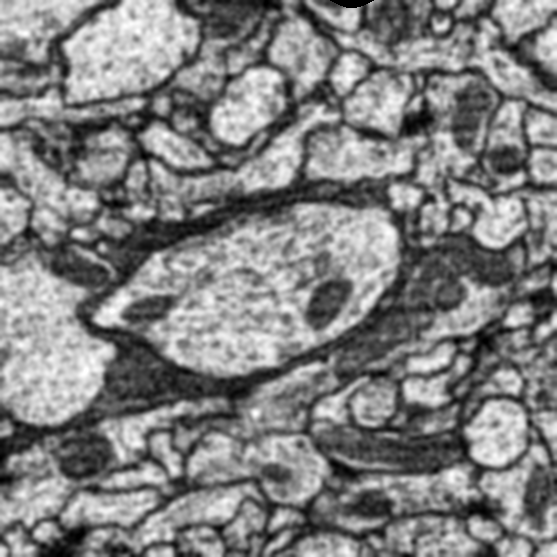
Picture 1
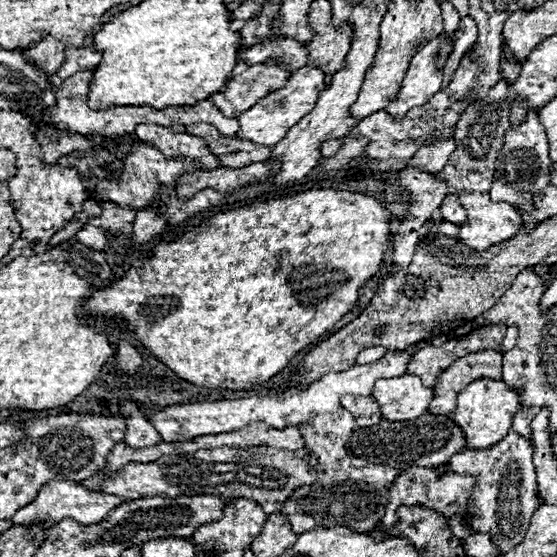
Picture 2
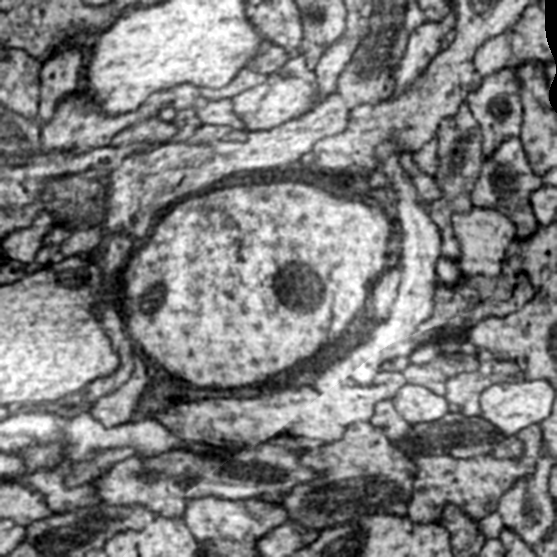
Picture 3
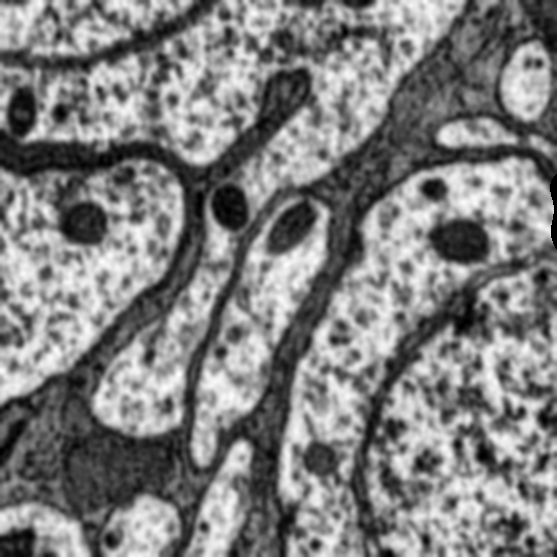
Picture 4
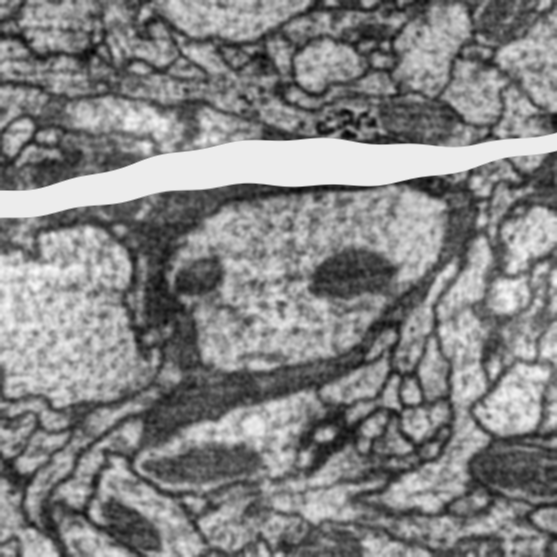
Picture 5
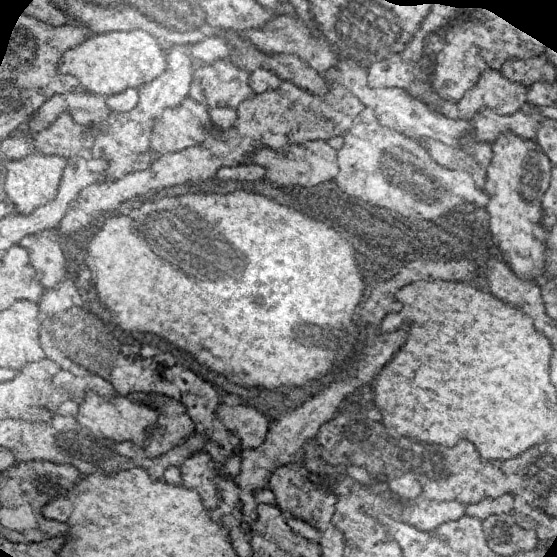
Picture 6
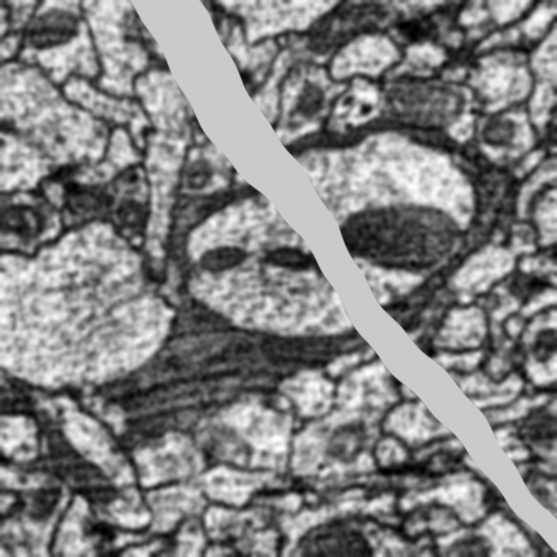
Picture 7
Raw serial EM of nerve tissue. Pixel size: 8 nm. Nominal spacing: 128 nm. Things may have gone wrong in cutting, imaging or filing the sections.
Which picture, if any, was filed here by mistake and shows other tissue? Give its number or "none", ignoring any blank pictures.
4

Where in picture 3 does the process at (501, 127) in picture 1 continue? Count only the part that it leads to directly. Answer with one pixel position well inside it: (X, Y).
(507, 182)

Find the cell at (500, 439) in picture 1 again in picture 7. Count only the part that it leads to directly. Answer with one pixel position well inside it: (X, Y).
(556, 343)

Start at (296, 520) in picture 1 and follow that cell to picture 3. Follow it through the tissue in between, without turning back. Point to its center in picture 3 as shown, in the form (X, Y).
(290, 538)

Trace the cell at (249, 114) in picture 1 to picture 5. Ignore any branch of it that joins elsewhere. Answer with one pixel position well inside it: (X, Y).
(327, 64)

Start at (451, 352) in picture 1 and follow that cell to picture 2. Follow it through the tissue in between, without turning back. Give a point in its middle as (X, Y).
(323, 397)

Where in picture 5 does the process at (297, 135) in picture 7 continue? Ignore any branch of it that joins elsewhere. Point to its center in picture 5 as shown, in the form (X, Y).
(280, 51)

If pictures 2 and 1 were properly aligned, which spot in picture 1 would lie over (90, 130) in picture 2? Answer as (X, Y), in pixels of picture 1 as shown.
(71, 127)

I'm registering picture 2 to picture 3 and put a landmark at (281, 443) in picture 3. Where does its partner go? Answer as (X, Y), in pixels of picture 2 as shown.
(269, 447)

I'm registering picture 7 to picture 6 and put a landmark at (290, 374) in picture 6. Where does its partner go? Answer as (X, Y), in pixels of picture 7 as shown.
(203, 231)

